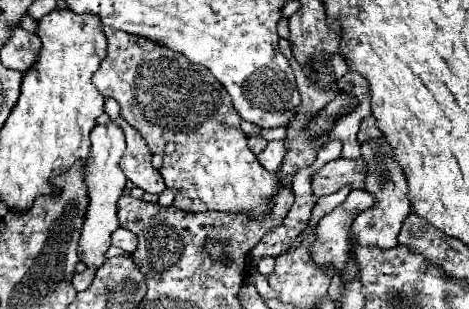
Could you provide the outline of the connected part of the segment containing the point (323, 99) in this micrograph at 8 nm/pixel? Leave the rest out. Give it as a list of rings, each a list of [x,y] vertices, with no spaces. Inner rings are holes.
[[[290,59],[290,67],[294,71],[296,83],[298,83],[298,91],[300,91],[300,111],[308,111],[308,113],[318,113],[320,109],[324,109],[338,93],[334,91],[320,91],[320,87],[316,87],[316,83],[308,83],[308,75],[304,75],[304,67],[300,67],[300,63],[296,63],[296,59]]]

